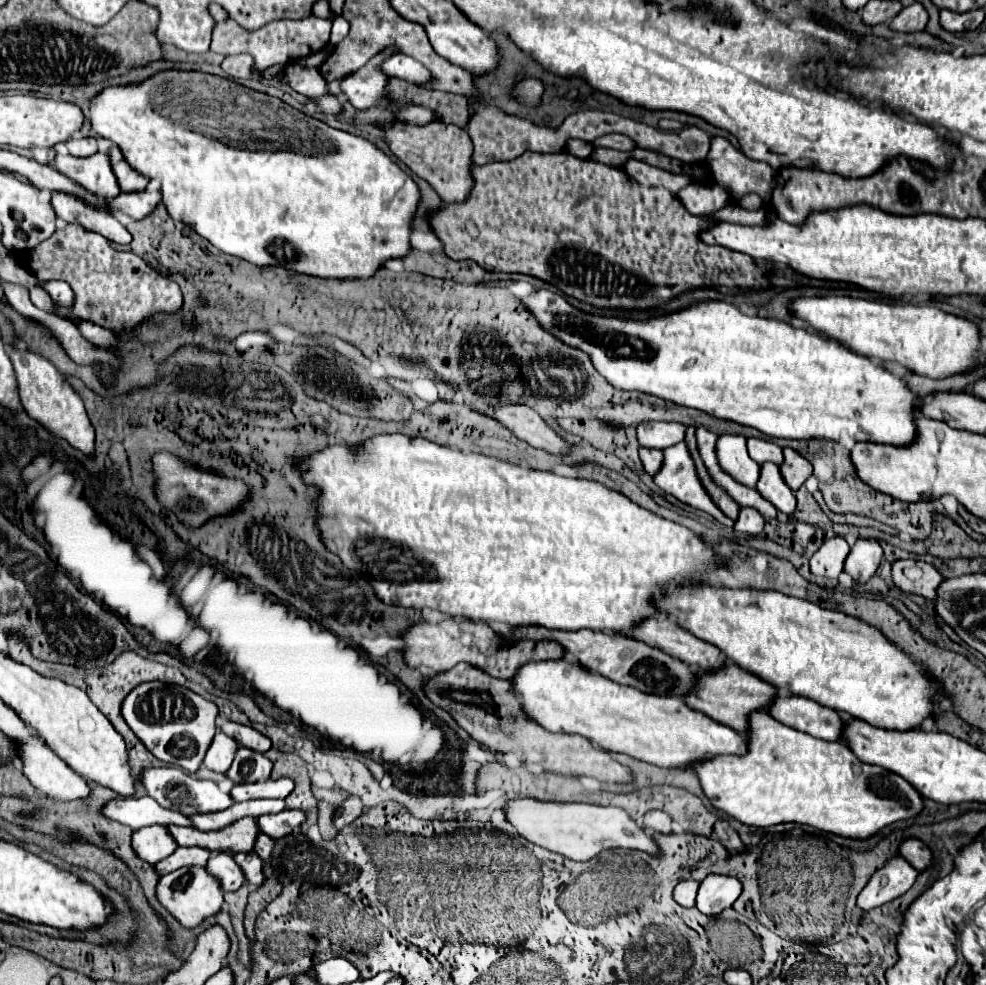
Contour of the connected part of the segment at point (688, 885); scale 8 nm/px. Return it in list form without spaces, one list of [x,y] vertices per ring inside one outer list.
[[[682,880],[676,888],[674,888],[674,900],[684,906],[684,908],[692,908],[694,900],[696,900],[696,890],[698,890],[698,882],[696,880]]]

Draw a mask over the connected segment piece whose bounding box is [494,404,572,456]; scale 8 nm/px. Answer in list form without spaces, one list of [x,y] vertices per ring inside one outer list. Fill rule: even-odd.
[[[516,404],[516,406],[498,406],[494,418],[502,422],[510,432],[514,432],[520,440],[526,440],[534,448],[542,448],[548,454],[564,456],[572,450],[572,444],[558,436],[532,408]]]

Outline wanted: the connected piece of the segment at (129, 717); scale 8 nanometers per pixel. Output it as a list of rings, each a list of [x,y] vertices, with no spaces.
[[[146,682],[134,690],[148,692],[128,694],[124,700],[124,704],[132,704],[132,708],[126,708],[126,712],[122,712],[132,732],[158,760],[180,766],[190,772],[198,772],[216,732],[216,716],[218,716],[216,704],[176,684]]]

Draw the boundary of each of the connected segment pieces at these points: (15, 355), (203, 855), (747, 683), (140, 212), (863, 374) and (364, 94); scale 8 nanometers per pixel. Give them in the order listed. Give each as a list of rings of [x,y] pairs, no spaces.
[[[10,350],[10,360],[16,370],[18,386],[20,386],[20,400],[24,410],[32,420],[44,426],[54,436],[66,440],[72,448],[80,450],[86,456],[94,456],[94,428],[86,416],[82,398],[72,390],[72,386],[64,380],[64,376],[42,356],[30,354],[28,350]]]
[[[178,848],[166,860],[160,860],[156,864],[156,870],[160,876],[164,876],[182,866],[206,866],[208,858],[210,858],[210,852],[206,852],[206,848]]]
[[[730,664],[726,672],[714,672],[714,676],[706,676],[706,672],[698,672],[698,692],[690,692],[690,696],[686,696],[684,700],[686,704],[690,704],[690,708],[698,708],[700,712],[706,712],[720,724],[726,724],[736,732],[748,734],[750,716],[754,712],[768,712],[766,708],[770,708],[770,704],[774,704],[776,700],[774,694],[776,688],[762,682],[758,676]]]
[[[152,180],[148,184],[146,192],[120,194],[114,200],[118,200],[118,212],[122,212],[134,220],[142,220],[142,218],[150,216],[156,210],[156,206],[162,202],[160,184],[158,184],[158,180]]]
[[[546,288],[534,292],[524,304],[538,318],[542,328],[564,344],[590,354],[594,368],[618,390],[646,392],[678,406],[696,408],[720,420],[758,428],[776,438],[840,440],[842,436],[850,436],[856,442],[910,446],[918,436],[914,420],[920,398],[906,382],[870,358],[854,354],[844,344],[794,328],[788,322],[746,316],[736,306],[716,300],[692,304],[680,314],[650,318],[646,322],[604,318],[572,308],[560,294]]]
[[[394,48],[380,52],[366,66],[362,66],[360,70],[356,70],[354,74],[350,74],[342,80],[340,88],[346,94],[346,98],[352,102],[352,106],[370,108],[376,104],[388,104],[388,100],[384,98],[388,76],[380,72],[380,64],[392,54],[396,54]]]

